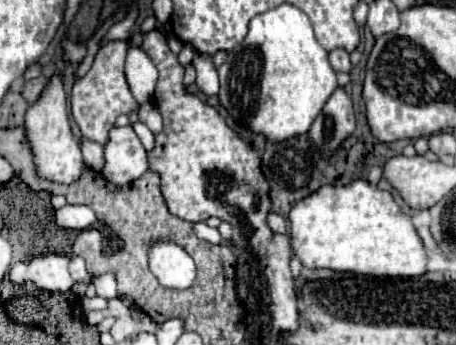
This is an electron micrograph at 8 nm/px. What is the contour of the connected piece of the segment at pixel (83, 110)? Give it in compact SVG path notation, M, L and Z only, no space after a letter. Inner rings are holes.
M107 41L97 51L95 61L93 61L91 69L87 71L87 75L81 77L79 81L75 81L73 91L71 91L71 113L73 113L75 123L79 125L83 137L97 141L101 145L107 141L107 133L115 125L115 119L119 115L133 113L139 109L139 103L131 95L129 85L125 81L125 73L123 73L127 49L129 49L129 43L125 43L125 41Z

